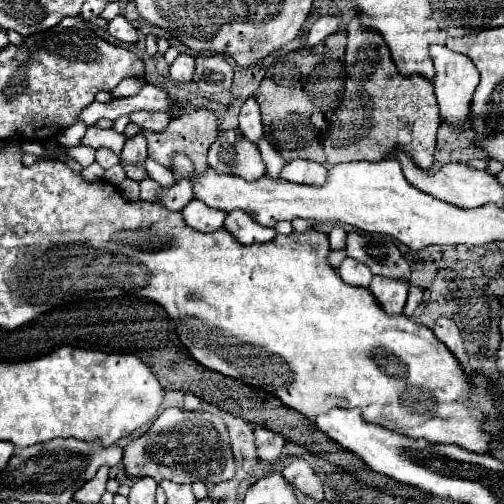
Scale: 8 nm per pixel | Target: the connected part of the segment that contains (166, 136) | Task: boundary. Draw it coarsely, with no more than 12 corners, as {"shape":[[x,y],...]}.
{"shape":[[206,109],[172,119],[162,133],[142,131],[148,155],[164,167],[184,153],[196,171],[208,167],[208,147],[218,137],[218,117]]}

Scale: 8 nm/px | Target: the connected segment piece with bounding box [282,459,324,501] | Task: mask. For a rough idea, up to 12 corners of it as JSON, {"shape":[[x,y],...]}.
{"shape":[[294,459],[284,477],[296,491],[324,501],[324,489],[308,461]]}

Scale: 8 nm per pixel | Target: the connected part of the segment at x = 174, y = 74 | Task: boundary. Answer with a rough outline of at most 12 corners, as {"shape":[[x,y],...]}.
{"shape":[[178,55],[170,77],[178,83],[192,81],[194,57]]}

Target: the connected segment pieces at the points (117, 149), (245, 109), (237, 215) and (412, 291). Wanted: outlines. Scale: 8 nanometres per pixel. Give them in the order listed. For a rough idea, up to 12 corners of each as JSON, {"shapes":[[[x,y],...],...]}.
{"shapes":[[[112,129],[86,133],[82,143],[120,155],[126,137]],[[248,97],[240,109],[240,131],[256,143],[262,137],[260,105]],[[232,211],[224,229],[244,245],[266,243],[274,229],[258,225],[244,211]],[[416,285],[408,289],[404,315],[410,317],[422,303],[422,289]]]}

